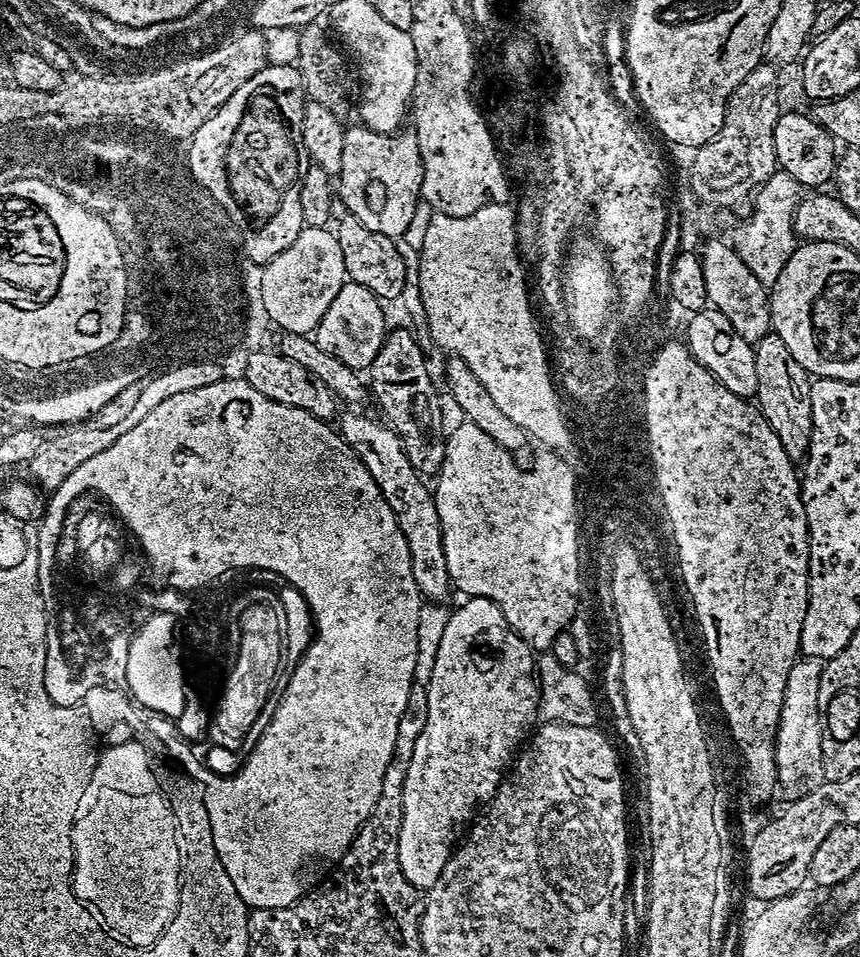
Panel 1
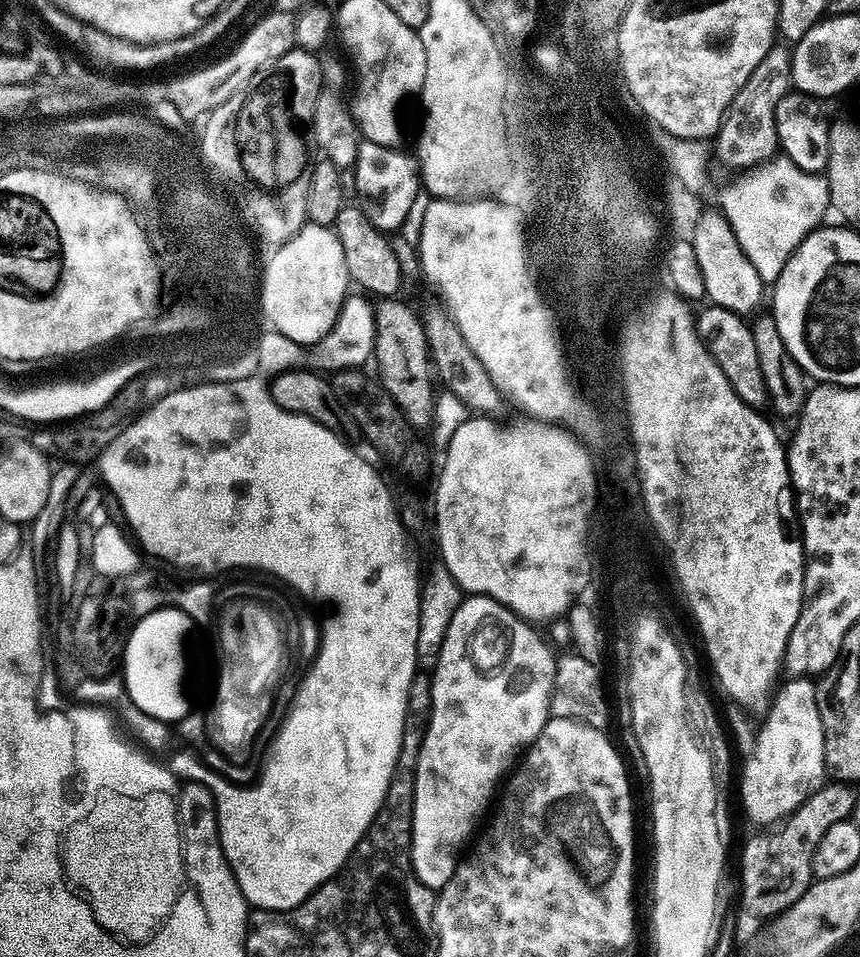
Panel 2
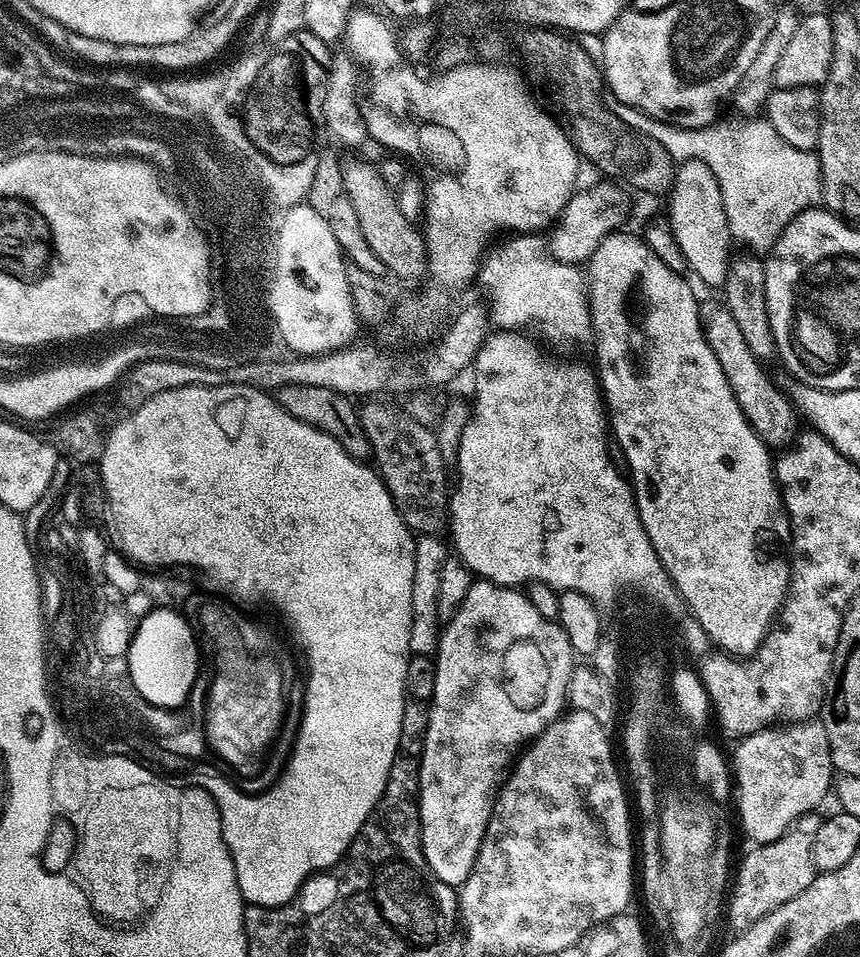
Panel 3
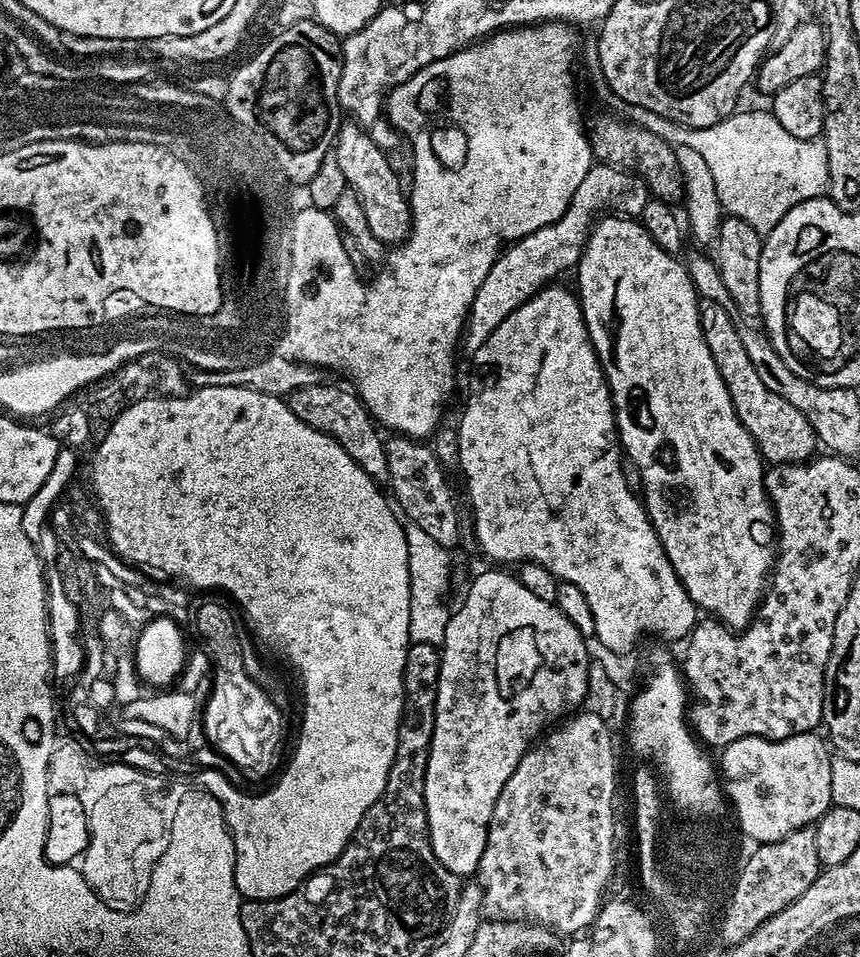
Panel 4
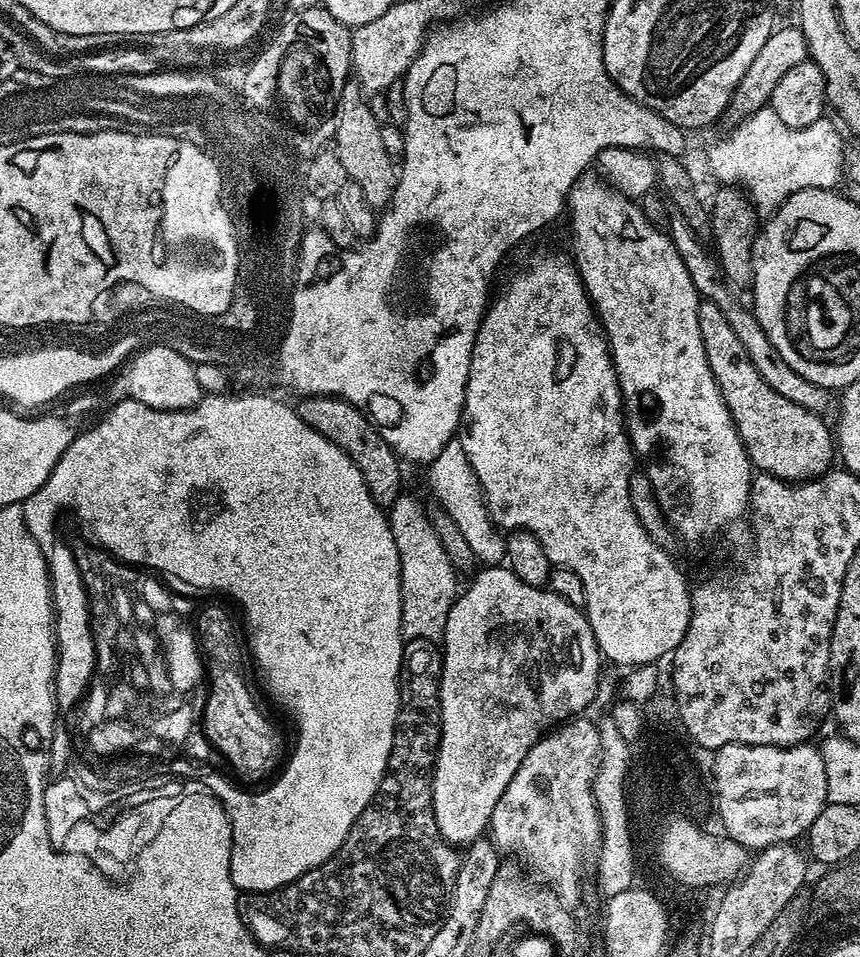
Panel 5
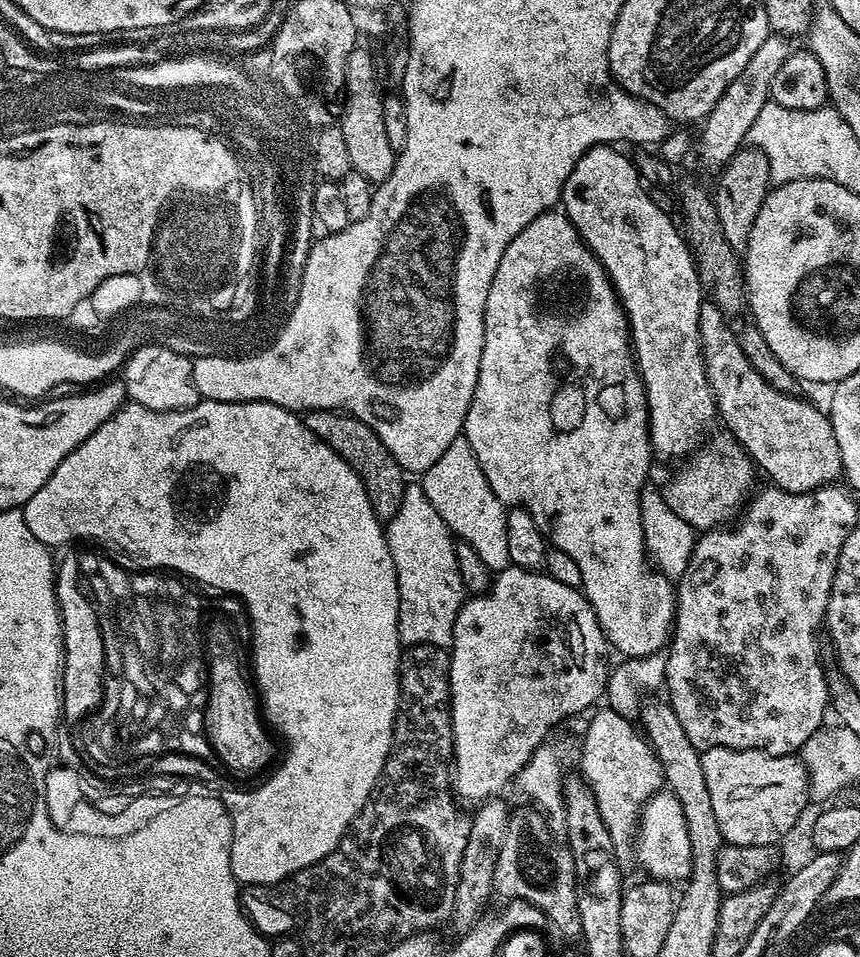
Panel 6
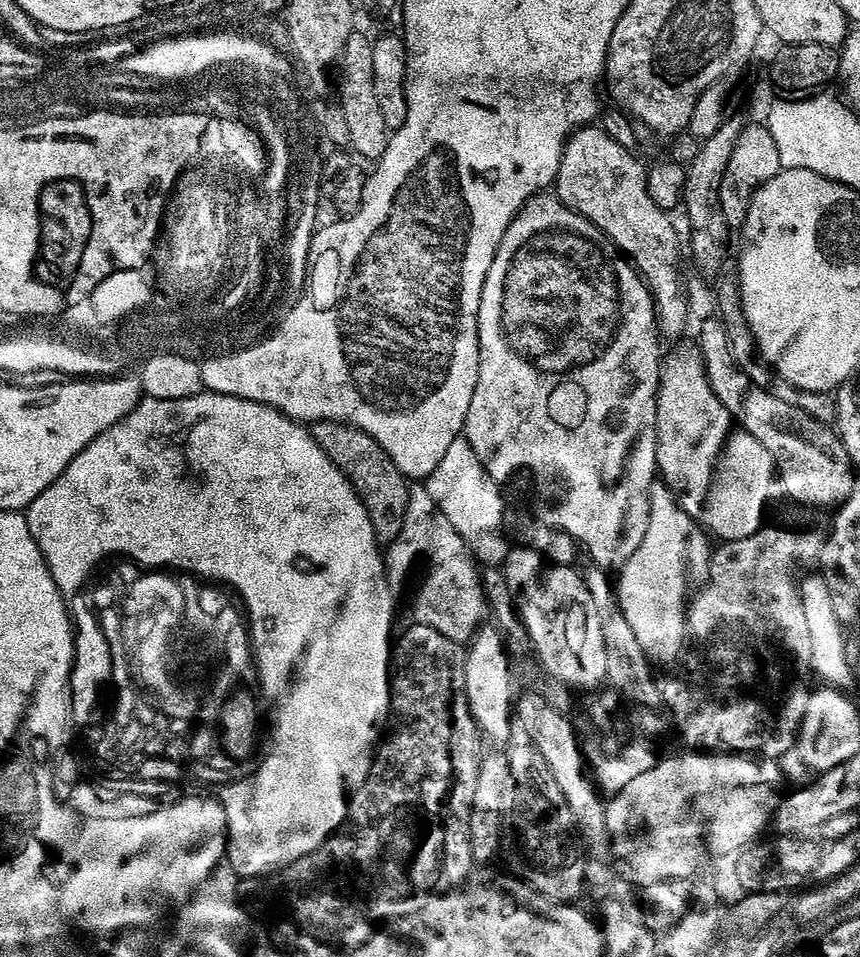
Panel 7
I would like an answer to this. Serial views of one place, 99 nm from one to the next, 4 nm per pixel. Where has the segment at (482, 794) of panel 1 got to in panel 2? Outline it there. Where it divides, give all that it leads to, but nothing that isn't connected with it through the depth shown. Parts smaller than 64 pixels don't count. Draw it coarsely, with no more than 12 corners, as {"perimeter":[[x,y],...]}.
{"perimeter":[[469,595],[416,763],[412,869],[450,882],[550,719],[557,657]]}

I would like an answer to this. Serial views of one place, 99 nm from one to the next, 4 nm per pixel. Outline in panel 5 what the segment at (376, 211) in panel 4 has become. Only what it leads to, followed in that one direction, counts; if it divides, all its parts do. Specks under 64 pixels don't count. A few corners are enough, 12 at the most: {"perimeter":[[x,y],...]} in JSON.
{"perimeter":[[345,84],[334,147],[373,210],[392,202],[398,168],[359,84]]}

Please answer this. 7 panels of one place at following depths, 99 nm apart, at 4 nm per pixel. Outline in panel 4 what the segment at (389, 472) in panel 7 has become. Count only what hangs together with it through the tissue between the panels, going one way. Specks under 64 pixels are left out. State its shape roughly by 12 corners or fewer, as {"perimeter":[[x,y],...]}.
{"perimeter":[[351,387],[289,391],[294,418],[387,481],[385,437]]}

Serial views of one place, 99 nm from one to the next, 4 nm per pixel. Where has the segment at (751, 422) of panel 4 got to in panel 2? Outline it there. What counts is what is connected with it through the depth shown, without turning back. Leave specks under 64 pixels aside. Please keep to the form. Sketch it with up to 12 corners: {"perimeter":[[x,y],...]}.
{"perimeter":[[715,306],[696,333],[746,406],[770,397],[749,321]]}

